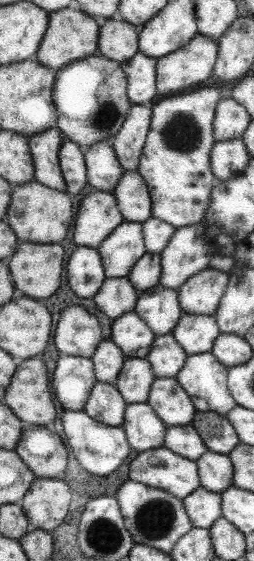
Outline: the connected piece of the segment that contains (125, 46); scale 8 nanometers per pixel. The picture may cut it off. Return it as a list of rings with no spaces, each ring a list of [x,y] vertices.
[[[117,16],[106,20],[99,27],[96,53],[122,64],[138,52],[138,29]]]

